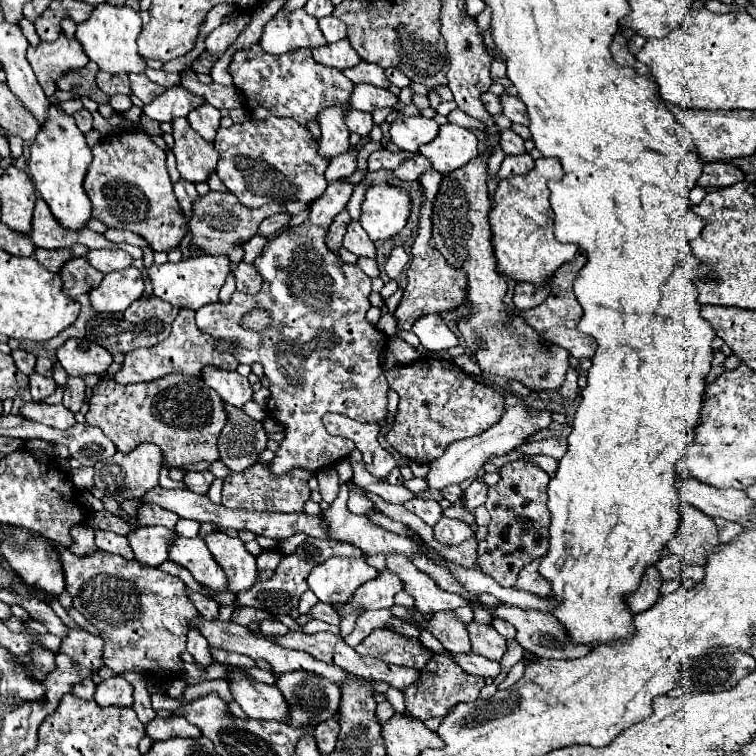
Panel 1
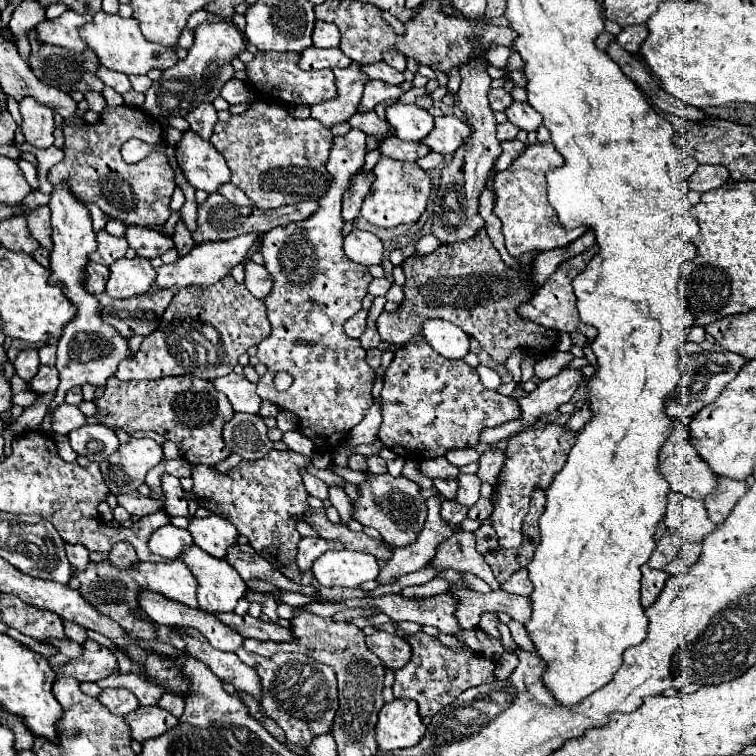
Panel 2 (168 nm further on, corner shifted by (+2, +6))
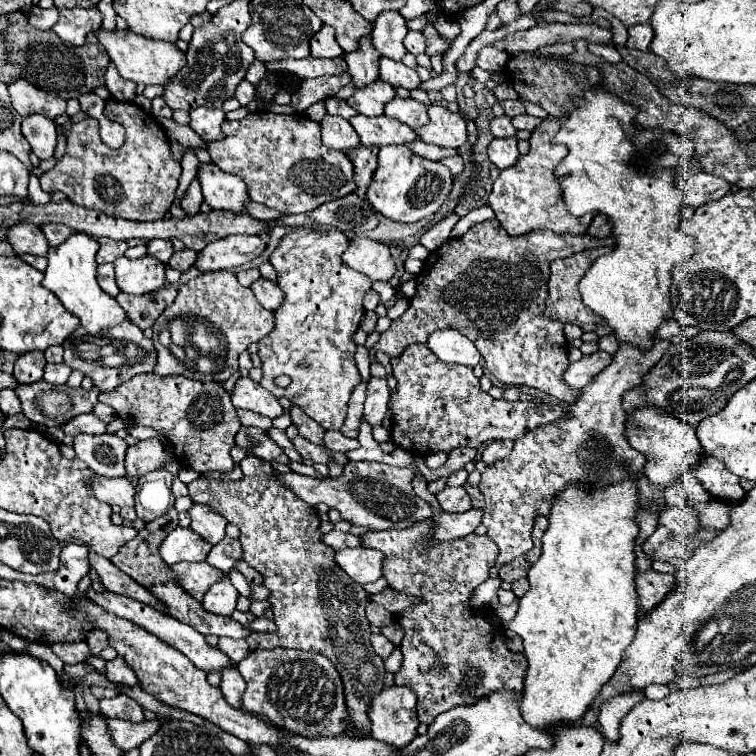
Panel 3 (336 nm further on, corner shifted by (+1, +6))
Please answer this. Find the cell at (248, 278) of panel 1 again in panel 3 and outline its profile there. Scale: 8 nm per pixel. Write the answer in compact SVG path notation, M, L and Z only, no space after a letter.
M263 277L257 279L257 281L251 285L251 291L255 293L257 301L259 301L265 309L269 309L269 311L279 309L279 307L281 307L281 301L285 299L285 295L283 295L283 291L279 289L279 285L273 283L273 281L267 281L267 279L263 279Z

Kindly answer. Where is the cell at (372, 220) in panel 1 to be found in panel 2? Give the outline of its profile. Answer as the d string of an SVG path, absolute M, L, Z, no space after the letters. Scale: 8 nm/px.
M380 157L378 165L374 167L374 177L376 179L372 183L368 197L362 203L360 215L376 227L398 227L418 221L418 217L426 207L426 199L432 187L430 175L412 161L396 161L396 159Z

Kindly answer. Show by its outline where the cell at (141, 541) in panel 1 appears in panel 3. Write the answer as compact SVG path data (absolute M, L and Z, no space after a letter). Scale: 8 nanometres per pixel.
M177 527L161 543L161 557L169 565L179 561L205 561L211 547L213 545L209 545L201 535L193 533L193 529Z

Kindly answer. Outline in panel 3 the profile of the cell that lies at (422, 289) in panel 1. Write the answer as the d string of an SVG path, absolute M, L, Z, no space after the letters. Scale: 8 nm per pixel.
M487 219L483 223L477 223L463 237L449 239L439 249L429 253L423 271L417 275L417 293L411 297L409 309L397 321L393 321L385 333L381 333L381 339L375 349L381 349L389 359L397 359L401 357L405 347L413 343L425 345L433 331L457 329L475 343L475 347L481 351L481 357L485 359L485 367L489 367L491 375L497 381L511 387L527 385L537 391L549 393L559 401L573 404L579 399L581 389L579 391L569 389L569 385L565 385L563 381L563 373L569 367L563 323L545 317L549 263L599 245L613 247L615 237L609 235L605 239L595 239L591 235L573 237L571 233L561 237L551 231L533 231L521 237L511 237L497 219Z

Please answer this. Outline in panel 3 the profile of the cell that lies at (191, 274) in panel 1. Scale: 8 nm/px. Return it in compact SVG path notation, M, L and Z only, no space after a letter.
M229 235L225 239L209 243L199 255L195 267L203 273L233 269L263 255L265 243L259 235Z

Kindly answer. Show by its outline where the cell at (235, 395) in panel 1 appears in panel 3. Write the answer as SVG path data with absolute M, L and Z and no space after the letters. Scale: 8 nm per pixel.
M243 377L235 383L231 401L239 409L249 409L249 411L265 415L269 419L275 419L281 413L285 413L285 409L279 405L279 399L273 393L265 391L259 383L251 381L249 377Z

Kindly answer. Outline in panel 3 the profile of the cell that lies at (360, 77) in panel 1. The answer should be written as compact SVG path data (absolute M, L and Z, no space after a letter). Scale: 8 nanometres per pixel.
M381 57L381 79L393 87L415 89L421 85L421 79L415 69L409 69L401 61L393 61L389 57Z

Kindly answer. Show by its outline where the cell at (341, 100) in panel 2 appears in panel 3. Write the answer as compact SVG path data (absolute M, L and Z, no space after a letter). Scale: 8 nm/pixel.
M367 33L359 47L353 51L353 53L347 53L345 55L345 61L347 61L347 67L349 67L349 75L353 77L353 85L357 89L373 83L379 75L379 69L377 69L377 61L381 59L379 51L373 47L371 43L371 33Z

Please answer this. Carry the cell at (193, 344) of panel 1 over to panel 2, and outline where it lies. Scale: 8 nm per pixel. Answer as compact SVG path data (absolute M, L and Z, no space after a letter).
M232 275L208 289L180 289L168 305L160 327L144 337L134 357L126 357L116 371L122 381L162 379L170 375L194 375L198 379L216 379L232 373L238 357L250 347L260 345L270 333L266 307L252 297Z

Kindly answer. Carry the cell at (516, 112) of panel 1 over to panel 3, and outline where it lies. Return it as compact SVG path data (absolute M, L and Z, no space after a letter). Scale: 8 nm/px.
M519 115L519 117L513 117L513 127L515 127L515 129L527 129L527 131L533 131L539 123L541 123L541 119L531 117L531 115Z

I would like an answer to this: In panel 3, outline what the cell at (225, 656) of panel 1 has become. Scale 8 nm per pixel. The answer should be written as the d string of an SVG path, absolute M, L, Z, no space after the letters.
M275 647L269 651L257 649L251 651L237 665L237 669L247 683L247 689L241 699L241 705L247 711L263 715L279 729L301 733L303 737L319 737L319 735L333 737L347 733L349 721L347 721L343 683L337 669L327 657L287 647Z

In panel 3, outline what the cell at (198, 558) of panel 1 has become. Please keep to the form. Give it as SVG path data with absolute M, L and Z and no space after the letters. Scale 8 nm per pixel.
M225 577L223 581L215 583L203 597L203 607L209 611L209 613L215 613L215 615L223 615L223 617L229 617L233 611L235 611L235 603L237 603L237 589L231 585L231 579Z

